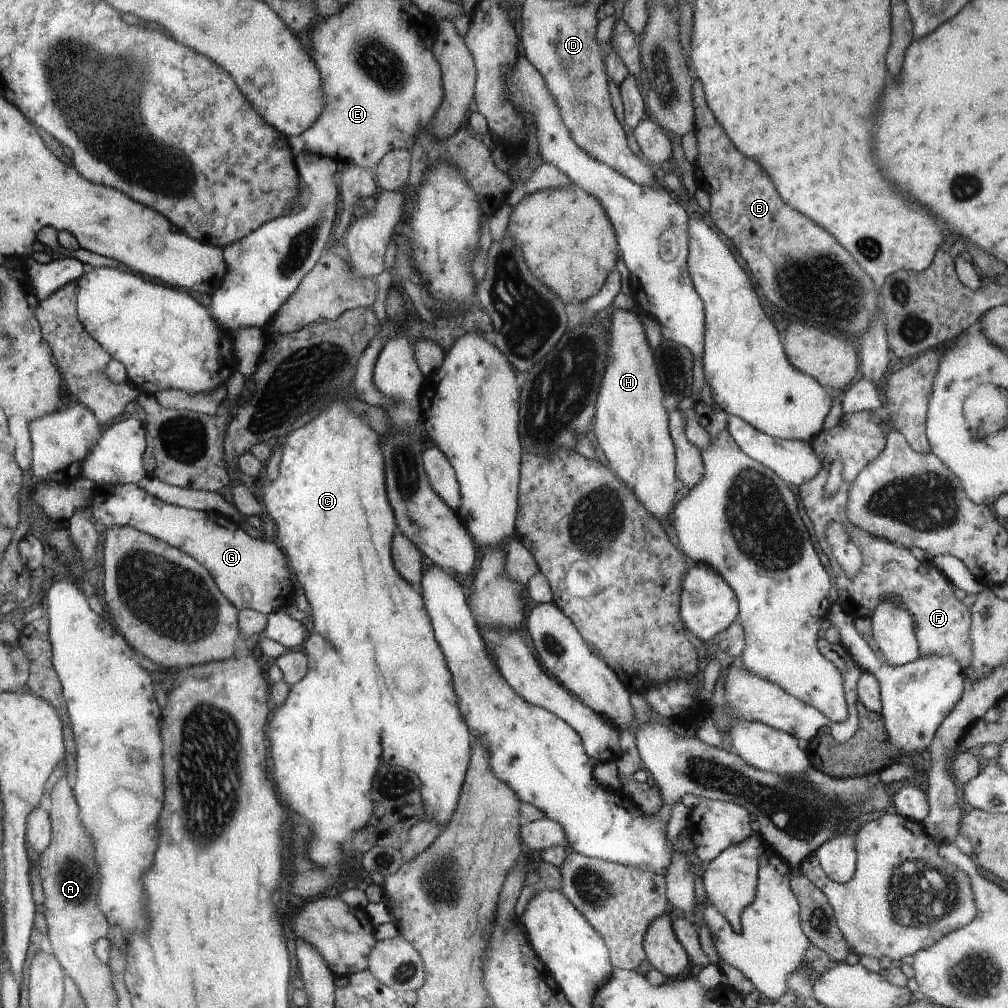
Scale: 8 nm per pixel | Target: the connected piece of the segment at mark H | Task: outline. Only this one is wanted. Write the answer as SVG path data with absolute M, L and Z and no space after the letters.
M616 309L610 326L610 348L602 386L596 400L594 432L610 468L630 484L643 508L658 520L673 510L679 499L675 447L669 432L669 414L662 404L664 390L643 324L630 310Z

